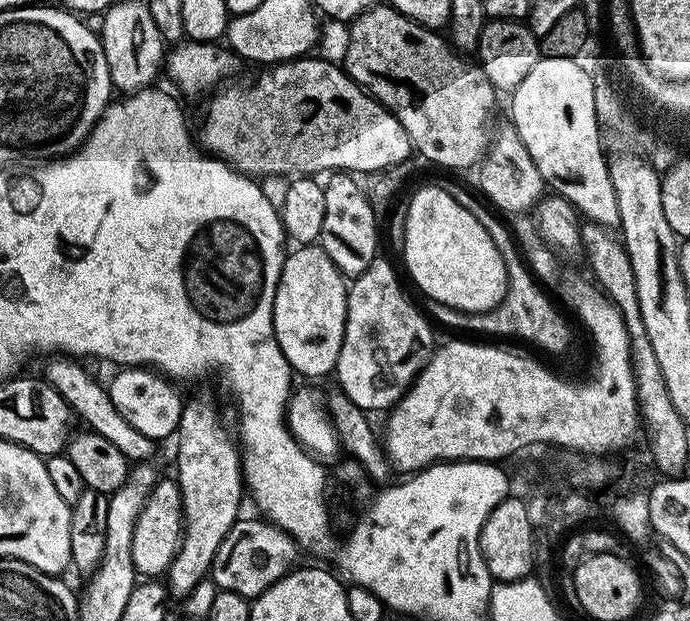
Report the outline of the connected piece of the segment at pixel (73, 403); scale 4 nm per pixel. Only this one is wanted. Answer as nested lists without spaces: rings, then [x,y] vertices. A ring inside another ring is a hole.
[[[56,354],[45,360],[47,361],[43,364],[41,372],[43,379],[55,386],[55,389],[66,398],[73,413],[79,419],[81,417],[91,431],[109,438],[122,454],[126,454],[130,462],[146,462],[153,459],[152,456],[157,448],[155,441],[146,438],[144,434],[139,434],[138,430],[122,418],[111,402],[107,389],[102,384],[99,385],[87,370],[79,365],[81,363],[77,359]]]

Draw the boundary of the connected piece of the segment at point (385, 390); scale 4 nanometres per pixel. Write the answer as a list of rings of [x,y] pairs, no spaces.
[[[377,258],[361,276],[351,281],[348,289],[346,330],[342,338],[342,350],[338,354],[334,379],[340,383],[337,384],[339,391],[347,394],[350,402],[354,402],[365,412],[375,414],[379,408],[388,410],[393,404],[397,404],[432,356],[433,325],[421,309],[420,312],[408,301],[407,294],[400,289],[400,280],[396,277],[395,270],[384,258]]]

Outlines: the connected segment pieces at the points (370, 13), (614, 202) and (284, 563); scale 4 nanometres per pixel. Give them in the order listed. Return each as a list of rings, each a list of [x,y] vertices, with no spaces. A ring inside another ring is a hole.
[[[391,6],[369,8],[367,12],[363,12],[361,16],[357,16],[355,20],[351,21],[349,28],[352,29],[348,32],[348,49],[344,52],[344,60],[342,59],[343,67],[352,77],[352,80],[359,84],[372,99],[382,104],[387,112],[394,114],[394,118],[398,118],[398,122],[402,122],[402,130],[406,130],[406,134],[412,139],[413,149],[417,153],[421,152],[430,163],[441,164],[444,168],[472,168],[475,164],[477,167],[483,161],[490,147],[490,137],[494,132],[492,115],[496,112],[496,99],[498,99],[496,87],[492,85],[490,78],[486,78],[484,69],[480,67],[479,63],[472,61],[471,64],[468,61],[471,59],[465,58],[461,53],[453,50],[449,41],[445,37],[444,40],[440,37],[439,31],[424,28],[421,24],[414,23]]]
[[[541,58],[526,74],[522,86],[511,93],[510,124],[518,138],[526,142],[538,174],[553,193],[570,201],[577,213],[591,223],[616,226],[620,222],[618,198],[610,178],[602,129],[595,116],[594,82],[591,71],[580,62],[576,58]]]
[[[245,518],[237,519],[236,525],[230,530],[230,534],[226,534],[224,541],[218,546],[218,554],[214,558],[212,563],[212,570],[210,573],[211,583],[216,583],[215,586],[222,592],[233,592],[234,594],[242,594],[249,598],[255,598],[261,596],[270,586],[274,586],[274,582],[278,582],[287,572],[293,571],[297,567],[298,561],[296,561],[296,552],[298,553],[298,545],[293,540],[290,534],[283,532],[276,524],[269,524],[267,520],[263,518],[257,518],[257,520],[244,520]]]

